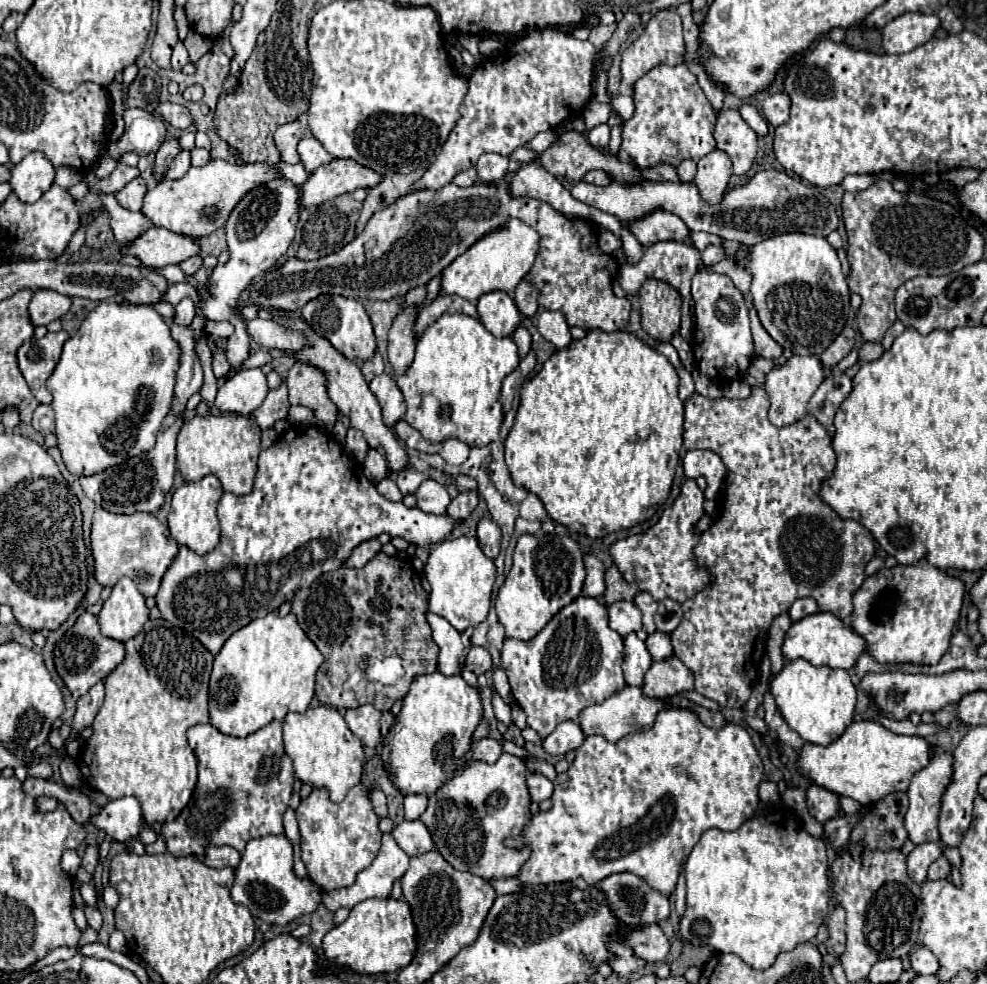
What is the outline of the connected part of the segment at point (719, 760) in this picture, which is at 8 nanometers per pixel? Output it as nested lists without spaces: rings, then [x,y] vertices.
[[[665,709],[657,715],[649,731],[629,733],[617,743],[609,743],[601,735],[591,735],[575,753],[571,767],[563,775],[557,775],[555,793],[551,795],[553,807],[535,813],[519,837],[505,839],[507,847],[517,851],[527,847],[531,851],[517,873],[521,887],[565,883],[577,877],[589,885],[597,885],[611,873],[631,871],[643,877],[653,889],[671,895],[681,861],[699,843],[701,835],[709,829],[733,831],[741,827],[759,803],[763,763],[749,733],[731,723],[721,729],[709,729],[687,709]]]

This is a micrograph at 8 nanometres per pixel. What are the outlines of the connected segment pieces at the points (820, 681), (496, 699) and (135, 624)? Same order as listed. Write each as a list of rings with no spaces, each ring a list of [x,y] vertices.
[[[795,659],[785,663],[785,667],[771,677],[769,689],[787,725],[807,743],[829,745],[845,731],[847,725],[853,723],[857,691],[849,671],[845,669],[833,669],[827,665],[813,667],[805,659]]]
[[[493,693],[493,709],[495,709],[495,717],[497,717],[497,721],[505,723],[507,727],[513,723],[513,719],[511,719],[511,707],[505,705],[503,699],[501,699],[497,693]]]
[[[123,577],[111,591],[111,597],[103,603],[103,611],[99,613],[99,625],[101,625],[101,633],[105,637],[117,639],[117,641],[129,641],[133,635],[141,633],[141,627],[145,625],[145,621],[149,621],[149,609],[145,605],[145,597],[137,591],[137,585],[133,583],[133,579]]]

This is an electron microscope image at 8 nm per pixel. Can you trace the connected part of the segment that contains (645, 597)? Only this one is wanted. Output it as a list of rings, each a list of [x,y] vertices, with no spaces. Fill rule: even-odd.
[[[641,591],[637,597],[635,597],[635,605],[641,609],[643,613],[643,629],[647,633],[653,633],[655,631],[655,623],[653,623],[653,615],[657,611],[657,601],[647,593],[647,591]]]

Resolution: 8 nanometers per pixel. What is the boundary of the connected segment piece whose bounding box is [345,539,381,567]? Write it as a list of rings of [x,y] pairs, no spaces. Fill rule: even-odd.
[[[369,539],[365,543],[361,543],[353,553],[351,557],[347,559],[347,567],[365,567],[377,553],[381,551],[381,543],[379,539]]]

